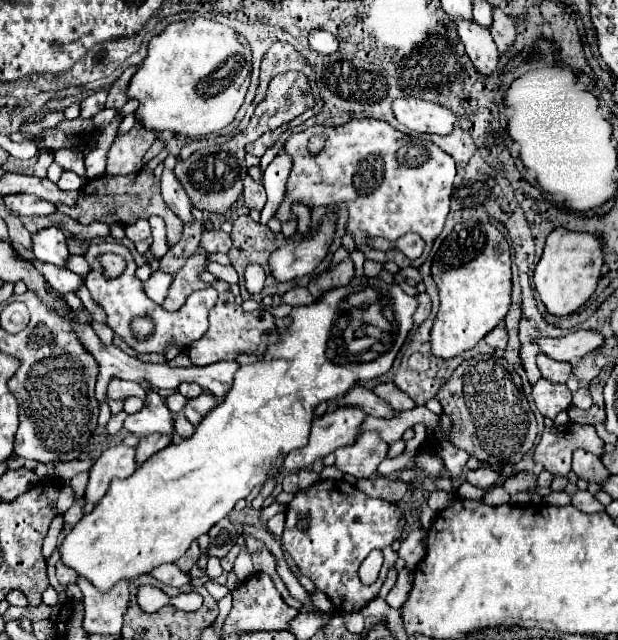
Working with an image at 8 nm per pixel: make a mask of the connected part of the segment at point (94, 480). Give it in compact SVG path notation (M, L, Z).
M125 445L109 447L93 463L83 499L87 503L97 503L105 495L111 479L115 479L115 477L125 479L135 469L137 469L137 465L135 465L135 449L133 447L125 447Z

